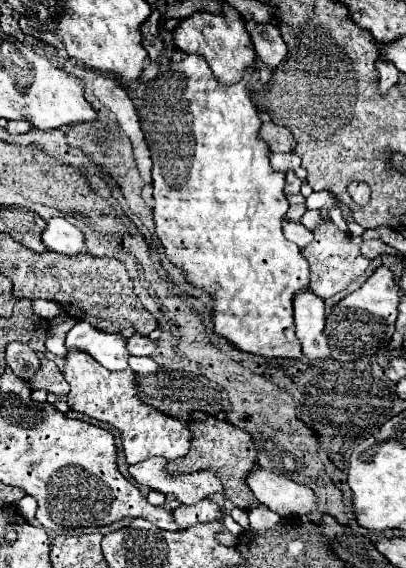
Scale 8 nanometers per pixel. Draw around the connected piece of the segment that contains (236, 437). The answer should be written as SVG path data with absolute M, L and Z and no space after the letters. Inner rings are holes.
M205 412L193 414L193 418L187 426L189 426L189 432L193 432L193 446L189 448L189 454L185 454L183 458L169 460L165 464L165 470L169 470L169 474L181 474L181 472L193 474L199 470L211 470L221 480L227 500L231 500L237 508L249 510L249 508L259 506L257 500L253 498L253 494L245 486L245 476L253 470L253 466L257 462L255 460L257 450L253 446L251 436L245 430L241 430L225 420L217 420L215 416L205 414Z

